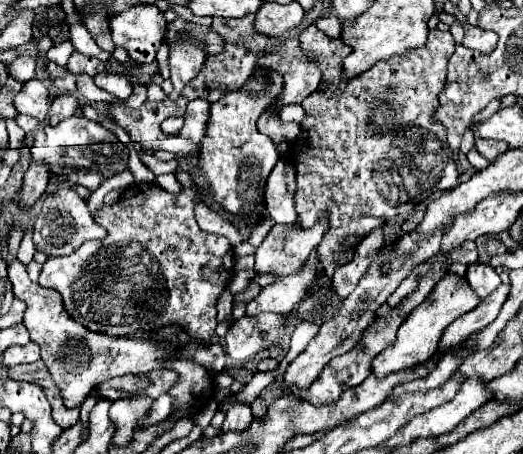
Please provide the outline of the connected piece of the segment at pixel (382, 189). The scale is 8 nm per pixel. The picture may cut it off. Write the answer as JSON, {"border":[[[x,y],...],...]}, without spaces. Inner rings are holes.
{"border":[[[315,23],[303,29],[299,41],[305,53],[315,55],[315,65],[321,69],[323,81],[329,83],[329,87],[311,93],[303,101],[305,119],[301,123],[301,135],[291,143],[291,161],[297,171],[297,225],[309,229],[315,225],[321,211],[329,213],[329,229],[317,247],[317,261],[331,277],[339,265],[349,263],[355,255],[355,247],[349,247],[347,239],[355,237],[361,241],[377,225],[383,225],[391,217],[409,213],[413,209],[413,193],[417,193],[417,203],[425,201],[429,193],[433,193],[433,185],[429,185],[429,177],[433,177],[433,173],[437,173],[439,191],[449,191],[459,185],[457,167],[451,167],[451,149],[447,149],[445,129],[435,119],[439,109],[439,93],[445,87],[447,61],[455,53],[455,41],[449,31],[431,29],[423,47],[409,49],[405,55],[395,55],[387,61],[375,63],[369,71],[345,81],[343,91],[339,89],[343,83],[343,59],[351,53],[351,47],[341,37],[327,37]]]}

